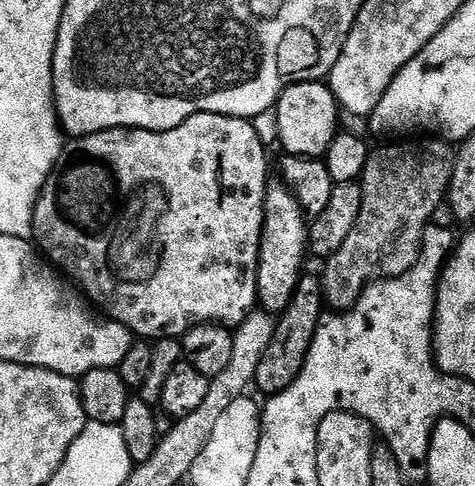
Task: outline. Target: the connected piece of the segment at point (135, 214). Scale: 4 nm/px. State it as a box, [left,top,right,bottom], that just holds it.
[32,114,269,338]

